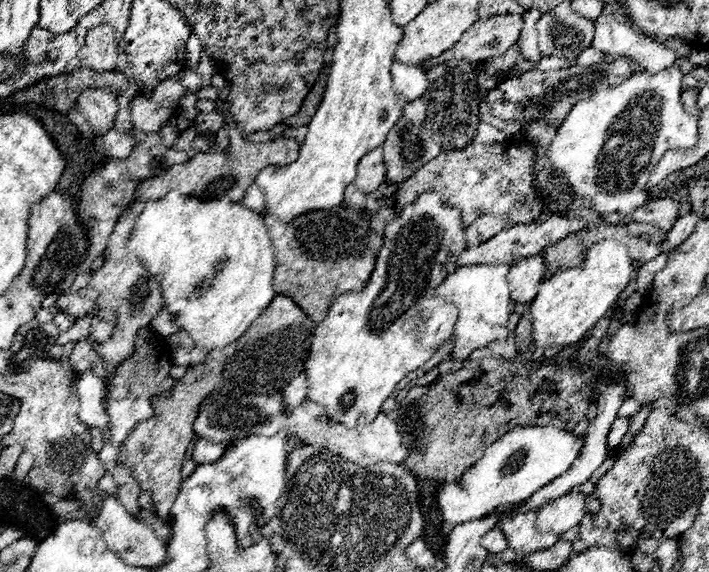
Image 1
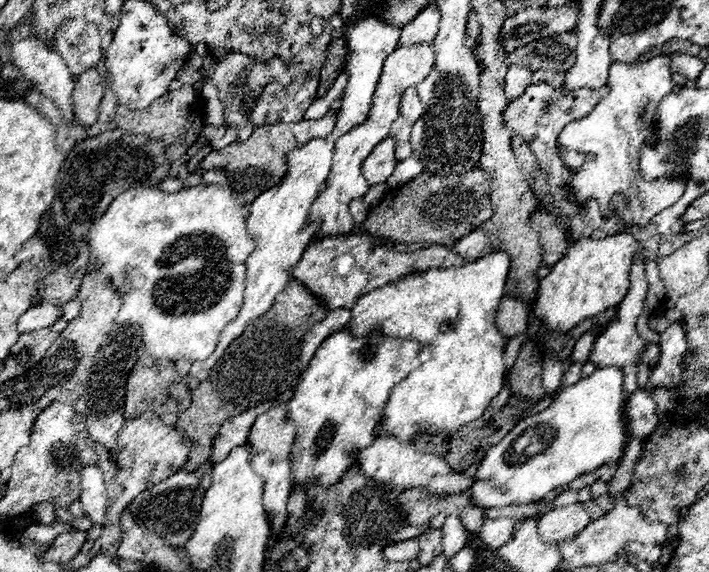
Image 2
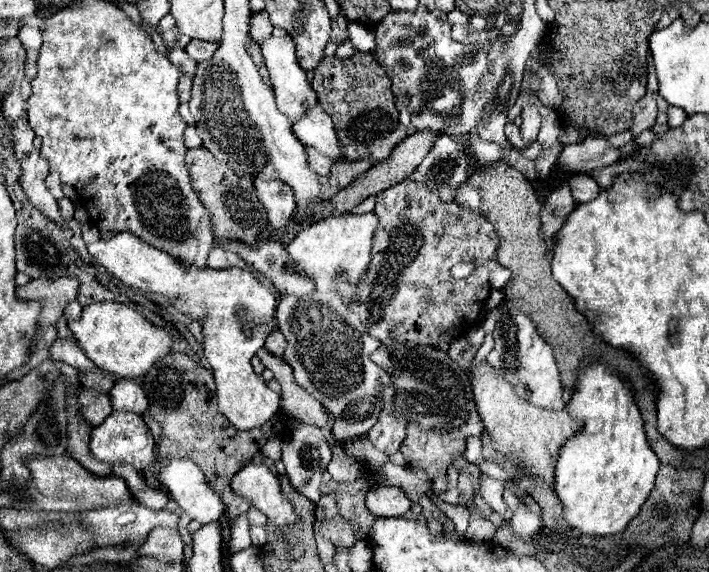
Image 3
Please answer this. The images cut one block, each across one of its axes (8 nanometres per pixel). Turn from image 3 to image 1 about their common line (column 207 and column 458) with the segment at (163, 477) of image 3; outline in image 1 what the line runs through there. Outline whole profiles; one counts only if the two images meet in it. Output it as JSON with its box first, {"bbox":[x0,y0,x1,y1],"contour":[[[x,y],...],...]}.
{"bbox":[436,428,584,524],"contour":[[[514,428],[490,444],[484,456],[468,468],[458,482],[440,482],[436,490],[436,508],[442,520],[462,524],[496,510],[502,504],[518,504],[530,498],[538,488],[550,484],[570,468],[584,438],[560,428]]]}

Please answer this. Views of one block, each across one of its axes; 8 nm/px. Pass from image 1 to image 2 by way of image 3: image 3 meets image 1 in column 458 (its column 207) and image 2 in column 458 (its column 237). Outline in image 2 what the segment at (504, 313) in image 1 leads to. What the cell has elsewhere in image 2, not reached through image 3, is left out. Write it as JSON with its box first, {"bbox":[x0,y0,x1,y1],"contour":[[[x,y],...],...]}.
{"bbox":[350,254,510,440],"contour":[[[488,254],[470,262],[460,268],[432,268],[424,274],[414,274],[394,282],[386,288],[374,290],[362,296],[352,308],[350,330],[354,336],[364,336],[374,326],[380,328],[386,336],[404,336],[432,346],[432,358],[422,364],[422,368],[410,372],[406,380],[394,386],[390,392],[390,400],[384,408],[384,430],[394,434],[400,440],[410,440],[414,432],[438,432],[438,430],[456,430],[462,424],[468,424],[482,416],[490,400],[502,390],[502,376],[504,376],[504,346],[506,338],[496,328],[496,312],[504,294],[506,276],[510,272],[510,260],[506,254]]]}

